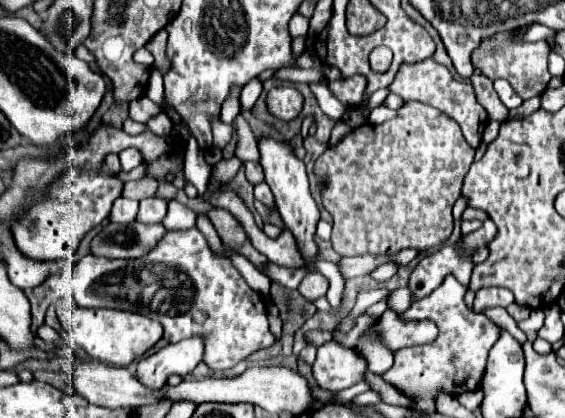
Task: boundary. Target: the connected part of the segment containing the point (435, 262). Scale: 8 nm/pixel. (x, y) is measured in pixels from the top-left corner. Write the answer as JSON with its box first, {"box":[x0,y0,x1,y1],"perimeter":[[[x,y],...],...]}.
{"box":[409,245,473,299],"perimeter":[[[445,245],[439,251],[423,257],[421,263],[413,269],[409,279],[409,289],[415,293],[415,299],[423,299],[431,291],[435,291],[449,273],[453,273],[459,279],[459,283],[463,285],[469,283],[473,271],[471,257],[459,259],[459,253],[455,249],[457,245],[451,247]]]}

